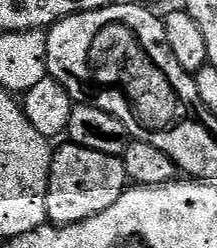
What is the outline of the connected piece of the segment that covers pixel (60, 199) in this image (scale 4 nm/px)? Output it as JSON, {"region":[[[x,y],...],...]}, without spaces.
{"region":[[[62,143],[62,148],[58,147],[53,153],[53,161],[51,162],[51,174],[49,175],[49,185],[47,186],[47,214],[49,220],[54,224],[78,224],[87,218],[91,218],[95,214],[103,214],[103,210],[107,210],[109,206],[115,206],[115,202],[119,202],[119,198],[124,194],[127,187],[127,177],[125,174],[125,161],[122,157],[112,156],[111,154],[99,154],[96,150],[87,150],[78,144]]]}

